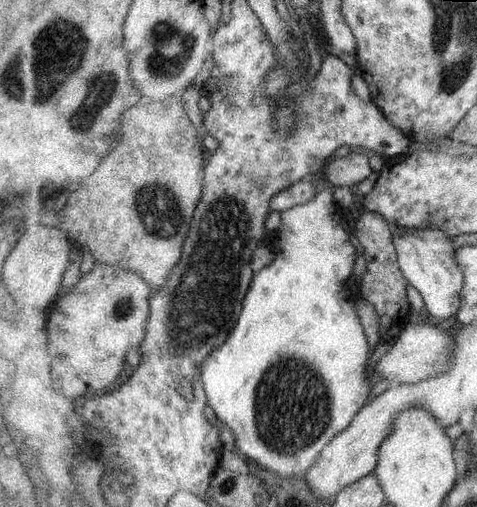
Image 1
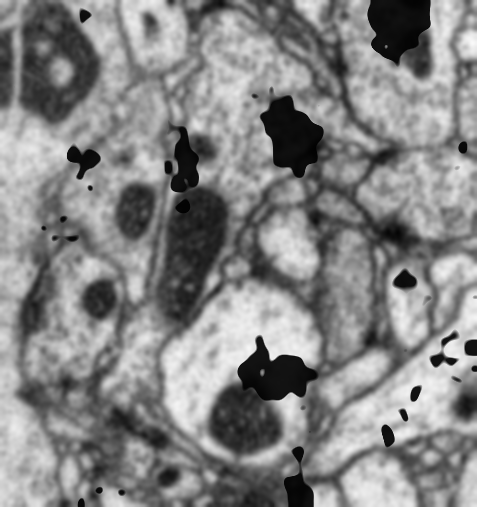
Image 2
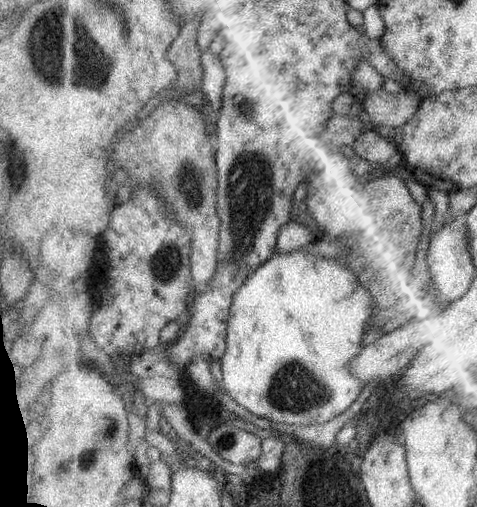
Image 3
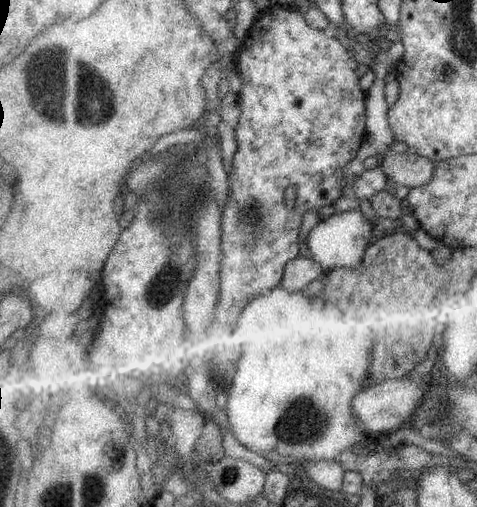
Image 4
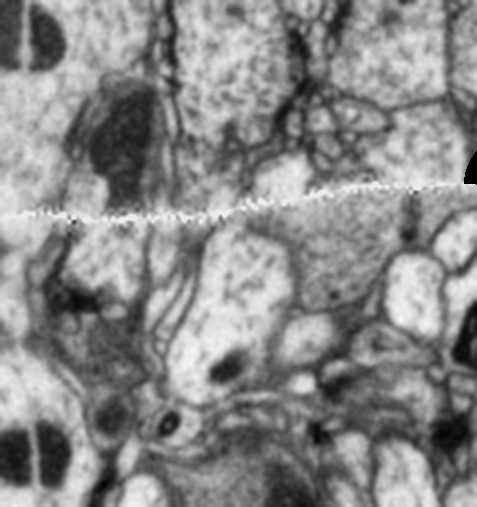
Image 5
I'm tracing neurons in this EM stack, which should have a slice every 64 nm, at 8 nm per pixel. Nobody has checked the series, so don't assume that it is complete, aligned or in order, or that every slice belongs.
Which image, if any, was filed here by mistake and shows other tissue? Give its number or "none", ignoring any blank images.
none

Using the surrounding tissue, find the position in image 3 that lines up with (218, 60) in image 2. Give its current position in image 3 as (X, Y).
(238, 3)

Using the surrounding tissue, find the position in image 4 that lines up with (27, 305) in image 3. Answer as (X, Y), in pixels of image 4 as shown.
(23, 330)

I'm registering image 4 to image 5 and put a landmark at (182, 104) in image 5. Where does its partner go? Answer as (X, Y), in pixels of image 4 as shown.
(246, 163)

